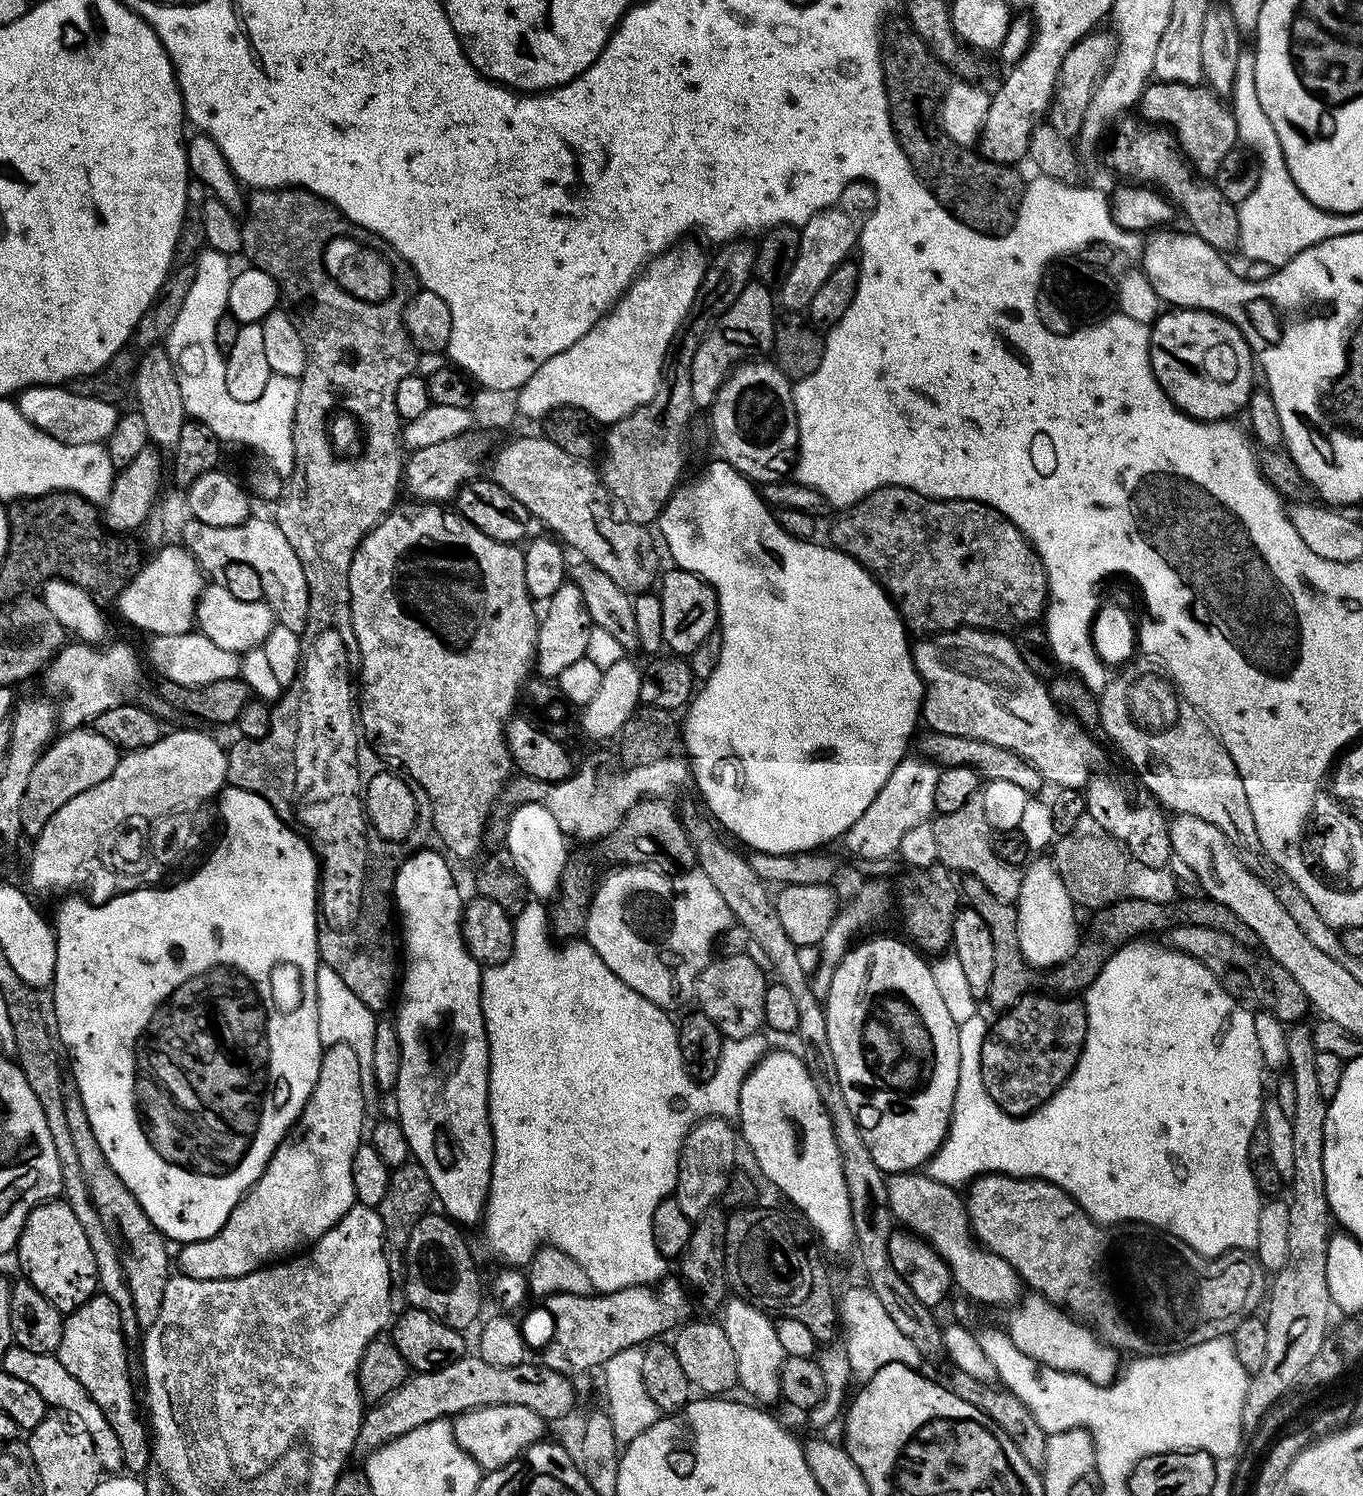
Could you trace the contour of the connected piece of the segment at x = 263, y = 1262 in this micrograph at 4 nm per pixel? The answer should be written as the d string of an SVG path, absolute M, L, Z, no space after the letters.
M346 1044L327 1045L320 1057L314 1090L300 1111L299 1127L285 1136L284 1141L276 1147L266 1170L256 1185L236 1203L222 1230L205 1240L185 1244L177 1256L175 1253L174 1264L180 1267L177 1268L179 1275L199 1280L242 1278L281 1258L291 1257L321 1240L326 1230L334 1227L356 1204L352 1167L354 1150L358 1150L362 1142L360 1131L364 1128L364 1105L366 1099L360 1081L358 1054Z

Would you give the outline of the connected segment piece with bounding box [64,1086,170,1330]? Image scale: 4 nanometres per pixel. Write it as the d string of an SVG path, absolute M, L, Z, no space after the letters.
M74 1086L65 1087L64 1105L66 1122L70 1125L70 1134L74 1146L78 1149L78 1166L82 1166L84 1181L90 1190L90 1198L98 1210L98 1218L102 1218L106 1230L116 1242L116 1249L120 1252L120 1261L126 1274L137 1325L147 1330L158 1319L158 1310L162 1310L162 1296L170 1275L169 1241L157 1230L154 1222L150 1222L146 1210L142 1210L142 1206L134 1198L134 1194L130 1194L122 1178L114 1174L110 1162L106 1162L102 1146L98 1146L98 1138L94 1138L94 1130L90 1130L90 1118L86 1118L86 1106L82 1106L82 1098Z

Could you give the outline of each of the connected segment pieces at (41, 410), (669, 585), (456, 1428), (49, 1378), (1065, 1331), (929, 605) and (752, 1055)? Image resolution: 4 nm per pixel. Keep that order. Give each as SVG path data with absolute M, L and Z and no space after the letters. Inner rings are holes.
M38 384L34 388L25 388L17 395L16 405L27 422L68 444L104 444L118 419L117 405L107 404L98 398L86 398L68 386Z
M675 566L669 567L669 569L669 572L665 571L658 580L658 589L660 588L660 636L664 639L669 653L680 658L688 658L698 646L702 645L710 633L717 631L720 604L716 601L716 591L710 587L707 580L698 574L687 572Z
M524 1402L495 1404L462 1412L451 1421L450 1435L460 1449L476 1459L485 1473L493 1472L517 1459L545 1435L543 1418L526 1405Z
M13 1346L8 1348L2 1357L2 1371L6 1374L14 1374L14 1378L22 1378L22 1382L34 1386L34 1390L38 1390L38 1394L42 1394L42 1398L53 1409L69 1412L74 1414L74 1418L80 1419L92 1436L98 1454L98 1462L105 1473L120 1474L125 1471L124 1455L122 1446L118 1443L118 1434L114 1434L110 1422L106 1422L106 1414L102 1414L102 1410L98 1410L94 1398L90 1398L90 1394L86 1394L82 1382L78 1382L78 1378L74 1378L74 1374L70 1374L70 1370L66 1370L66 1366L62 1366L62 1362L56 1355L51 1352L34 1354L34 1350Z
M1027 1293L1022 1302L1013 1305L1009 1312L1005 1327L1017 1348L1031 1350L1031 1353L1036 1356L1057 1348L1056 1354L1059 1360L1056 1366L1063 1372L1074 1372L1079 1376L1084 1376L1092 1384L1105 1385L1115 1380L1120 1370L1120 1365L1118 1366L1120 1356L1117 1349L1106 1344L1102 1345L1095 1335L1092 1337L1086 1332L1087 1327L1083 1323L1068 1317L1039 1293ZM1099 1347L1101 1348L1100 1354L1098 1354Z
M889 486L874 490L858 503L843 509L837 516L840 517L832 524L831 547L837 548L839 552L844 552L850 558L854 558L883 586L884 592L895 604L905 629L912 634L917 632L915 634L917 637L931 638L938 632L955 632L957 628L982 628L990 632L1008 634L1013 631L1011 628L1020 630L1025 625L1037 623L1046 611L1048 579L1046 578L1046 570L1040 561L1040 555L1034 551L1028 537L1018 530L1018 526L1014 526L1014 522L1010 522L1010 518L1006 518L997 508L991 508L989 504L983 504L977 500L935 500L909 488Z
M531 906L519 909L514 927L516 933L511 966L493 964L485 967L480 977L480 1005L484 1015L484 1029L488 1035L488 1117L494 1138L492 1181L488 1187L488 1203L482 1217L482 1229L484 1228L484 1236L488 1239L488 1248L508 1263L505 1265L527 1266L532 1263L536 1249L549 1244L578 1262L583 1279L588 1279L596 1287L593 1289L597 1293L620 1291L636 1285L655 1285L665 1279L666 1257L658 1250L658 1246L654 1246L654 1211L676 1187L680 1148L696 1121L707 1120L710 1116L732 1118L739 1113L740 1091L744 1081L766 1056L763 1035L737 1040L725 1039L722 1070L717 1070L711 1078L701 1082L684 1065L680 1033L674 1020L664 1013L665 1009L655 1000L647 1000L642 994L635 992L621 976L614 974L614 970L610 970L610 966L606 966L606 962L602 962L599 954L588 945L587 939L580 938L561 948L551 948L548 945L548 924L544 920L536 920L536 912Z

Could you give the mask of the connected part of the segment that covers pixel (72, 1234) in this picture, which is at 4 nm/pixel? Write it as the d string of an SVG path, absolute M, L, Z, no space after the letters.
M57 1198L38 1204L26 1218L23 1230L20 1231L20 1241L14 1249L14 1256L20 1259L20 1268L23 1279L31 1284L56 1307L61 1314L74 1311L82 1306L92 1296L97 1295L96 1267L94 1266L94 1250L90 1250L90 1242L82 1225L78 1222L77 1215L63 1199Z

